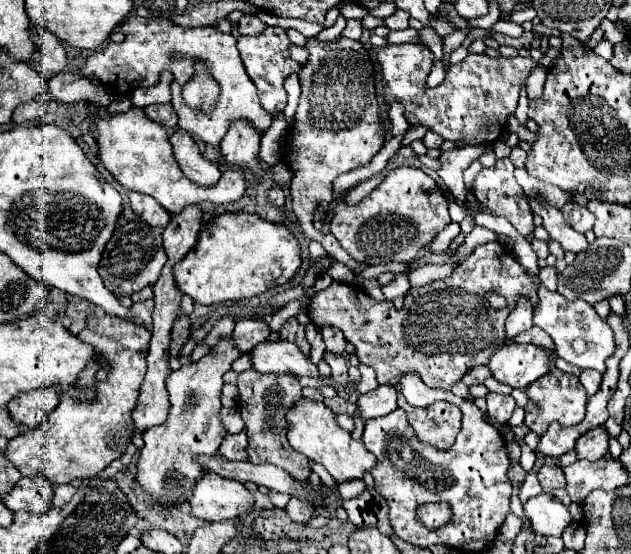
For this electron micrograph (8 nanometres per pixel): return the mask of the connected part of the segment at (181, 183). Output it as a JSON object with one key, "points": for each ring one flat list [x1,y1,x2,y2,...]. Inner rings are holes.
{"points":[[130,107,128,113,102,113,94,115,94,133,98,143,98,159,104,167,114,175,114,179,128,191,138,191,152,195,168,213,176,215,184,207,202,201,218,203,232,203,236,201,246,187,246,177,240,169,226,168,222,179,214,187,198,187,190,183,186,175,178,169,178,163,172,157,172,145,168,141,168,133,162,125,154,123,146,117,144,109]]}

